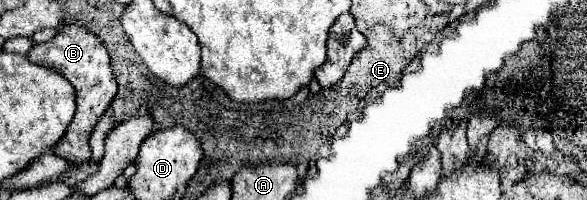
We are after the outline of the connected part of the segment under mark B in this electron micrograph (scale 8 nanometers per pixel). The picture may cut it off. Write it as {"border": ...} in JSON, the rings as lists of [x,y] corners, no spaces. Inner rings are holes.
{"border":[[[66,25],[66,27],[58,29],[58,33],[50,41],[36,43],[28,51],[28,59],[36,65],[50,67],[50,69],[58,71],[74,85],[74,89],[76,89],[76,115],[74,115],[70,127],[66,129],[64,137],[60,139],[60,143],[56,143],[56,147],[52,147],[52,151],[56,155],[60,155],[62,159],[72,161],[72,163],[88,161],[92,155],[92,149],[88,145],[90,133],[118,91],[118,83],[116,83],[116,77],[114,77],[114,71],[110,65],[110,55],[108,55],[106,45],[102,43],[102,39],[98,35],[94,35],[86,27]]]}

